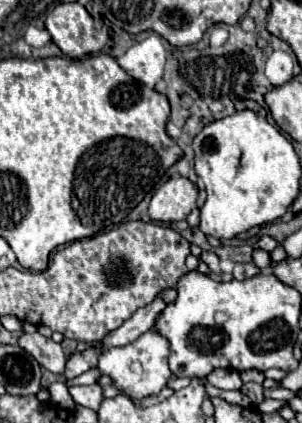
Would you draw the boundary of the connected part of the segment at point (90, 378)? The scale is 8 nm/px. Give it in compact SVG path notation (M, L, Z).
M94 368L94 370L88 370L88 372L80 374L78 378L66 380L66 386L78 386L78 384L94 384L94 382L98 380L98 376L100 376L100 372L98 372L98 368Z

